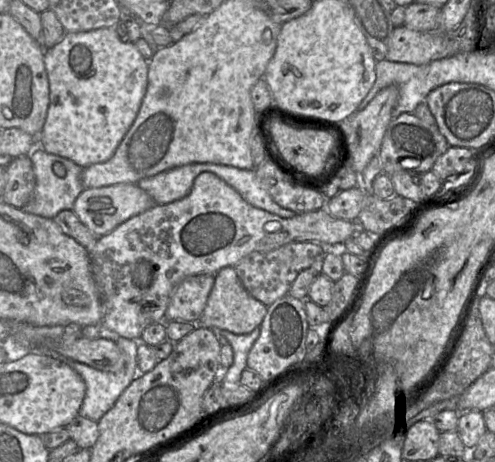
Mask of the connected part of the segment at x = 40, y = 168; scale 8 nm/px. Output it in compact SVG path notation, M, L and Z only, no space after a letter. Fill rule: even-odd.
M33 147L30 159L34 167L36 185L31 200L21 209L24 212L50 219L53 219L63 210L73 210L76 199L85 190L82 183L84 168L70 159L48 153L43 148L34 150ZM55 163L61 163L65 167L66 175L64 177L59 177L54 173Z

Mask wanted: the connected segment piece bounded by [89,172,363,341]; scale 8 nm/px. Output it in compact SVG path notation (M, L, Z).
M212 172L199 174L189 195L170 204L155 205L131 217L110 233L98 237L89 251L92 276L103 308L101 326L107 332L140 341L143 330L154 323L164 322L168 302L175 287L186 277L213 274L226 266L235 265L253 252L269 252L294 242L322 242L325 255L330 249L340 249L343 243L363 231L357 221L333 217L319 209L292 218L281 218L247 203L223 179Z

